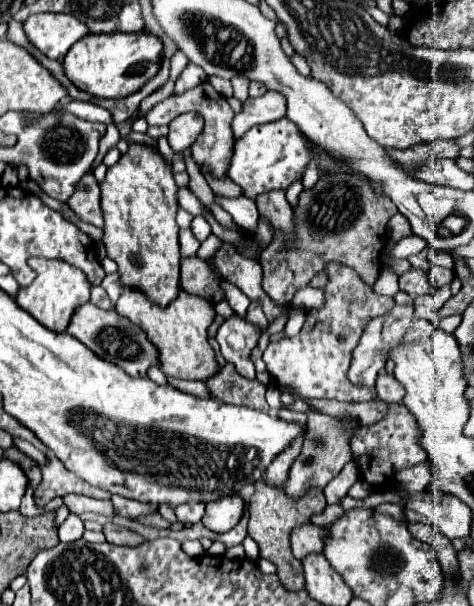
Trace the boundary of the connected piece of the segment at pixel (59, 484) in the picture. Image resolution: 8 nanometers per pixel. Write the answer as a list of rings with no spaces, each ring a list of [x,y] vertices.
[[[52,455],[48,457],[50,457],[48,465],[42,467],[42,483],[34,491],[36,507],[44,507],[50,499],[62,497],[66,493],[80,493],[80,495],[88,495],[94,499],[110,499],[108,491],[98,489],[98,487],[88,487],[84,481],[80,481],[76,475],[64,469],[64,465],[56,461],[56,457]]]

